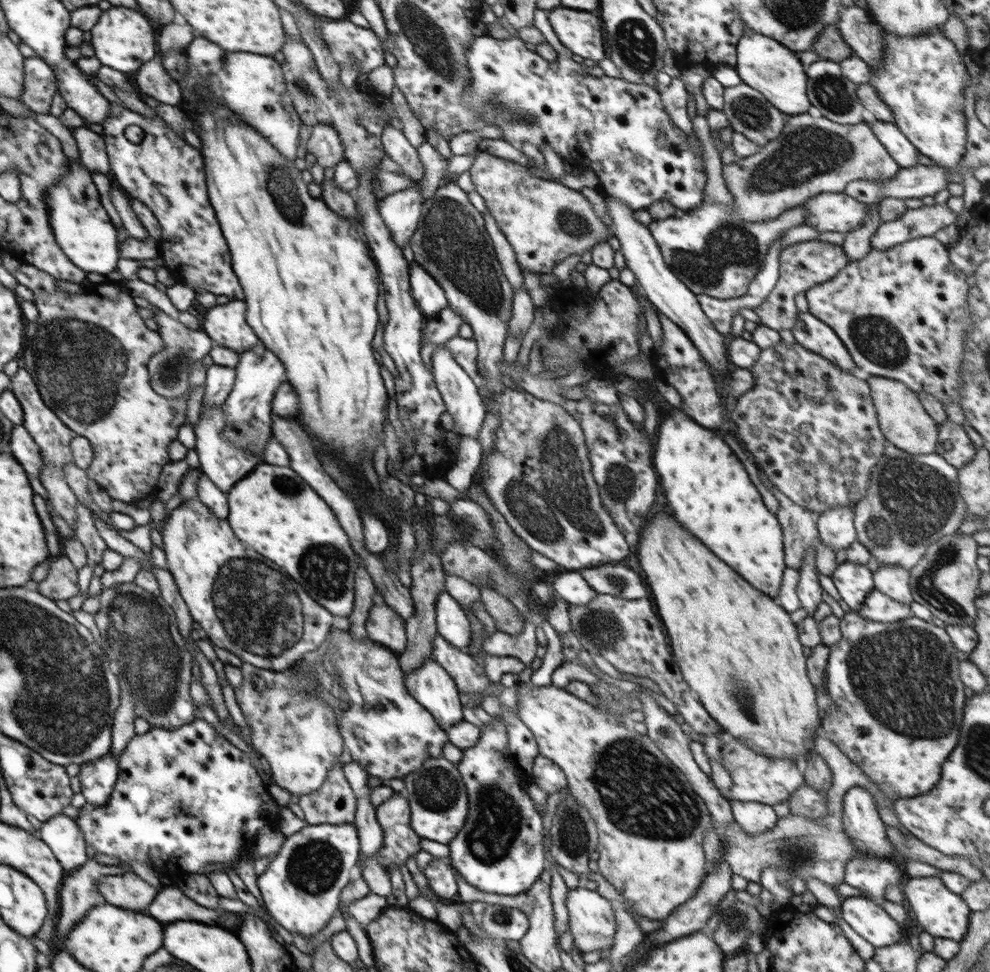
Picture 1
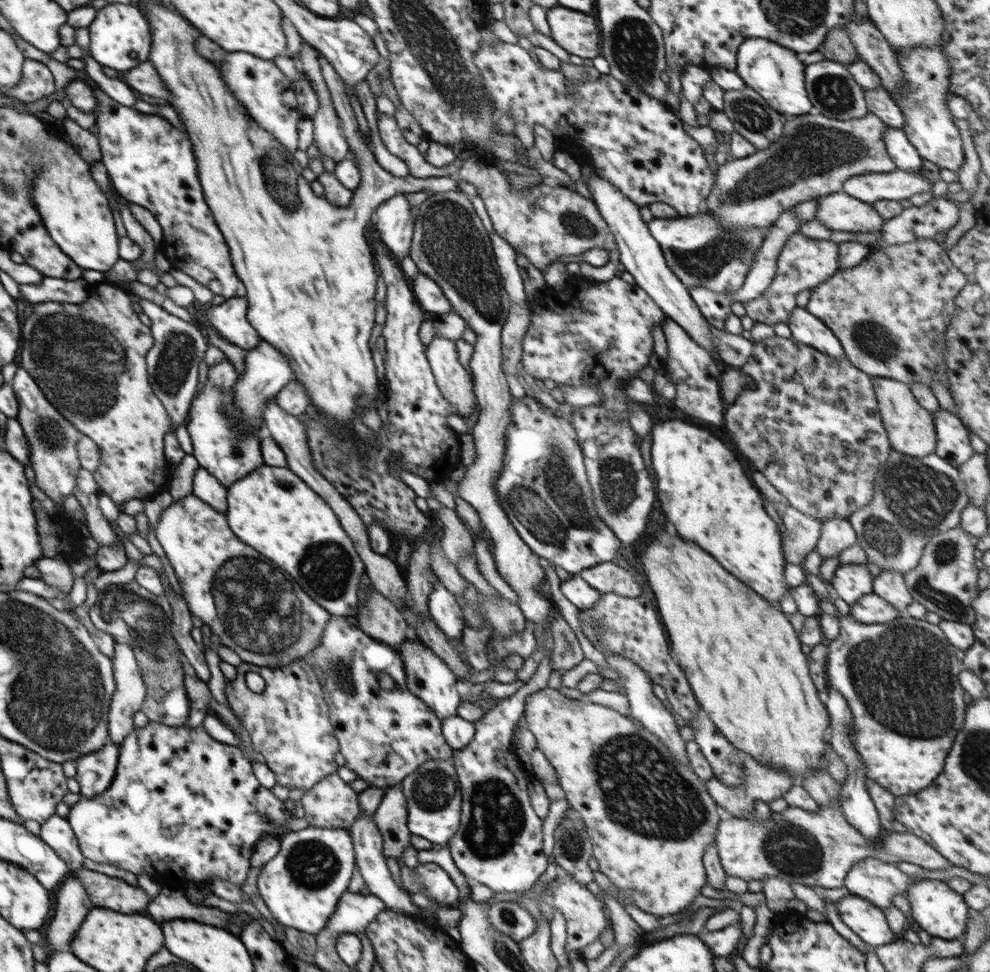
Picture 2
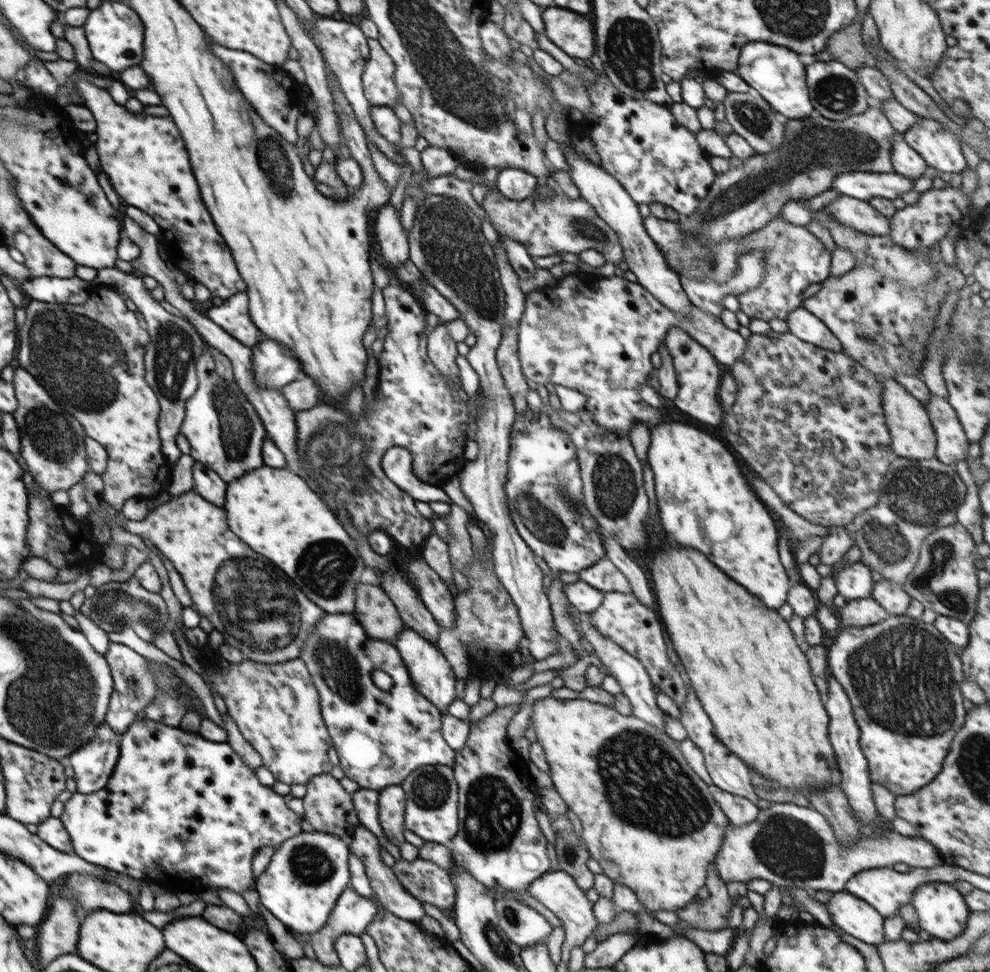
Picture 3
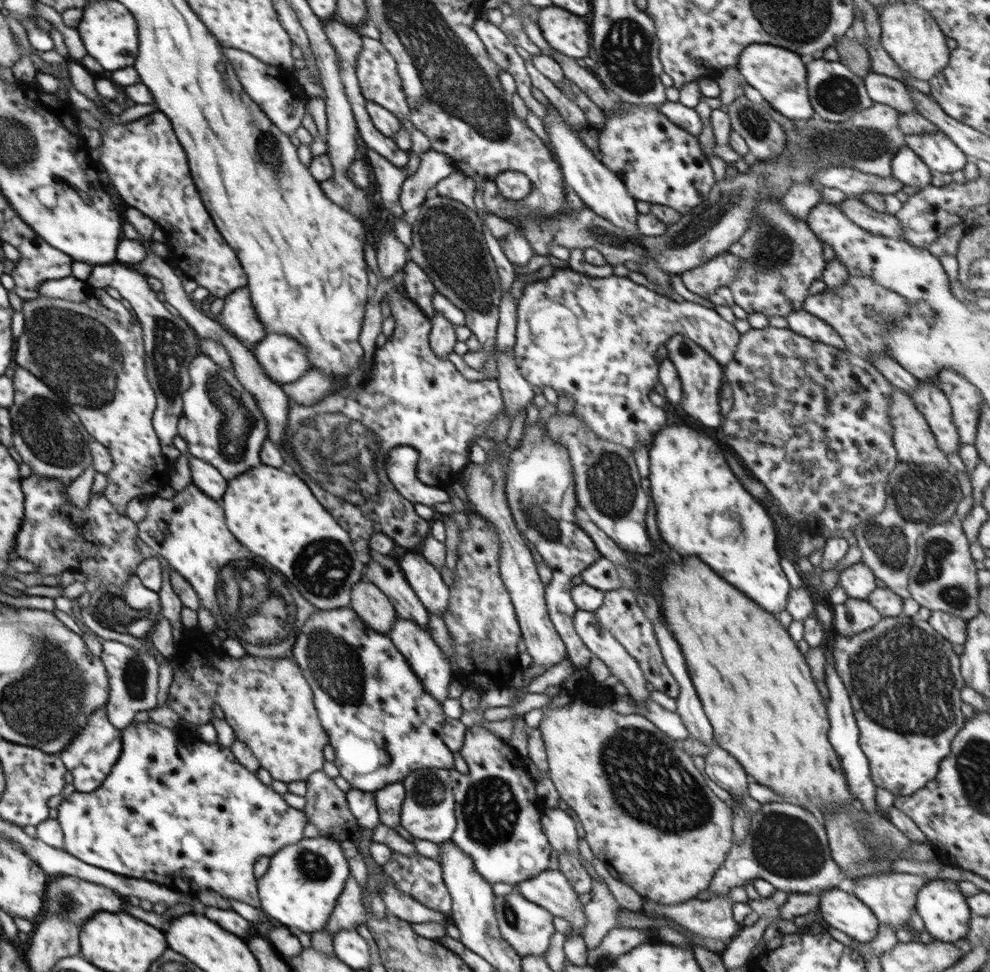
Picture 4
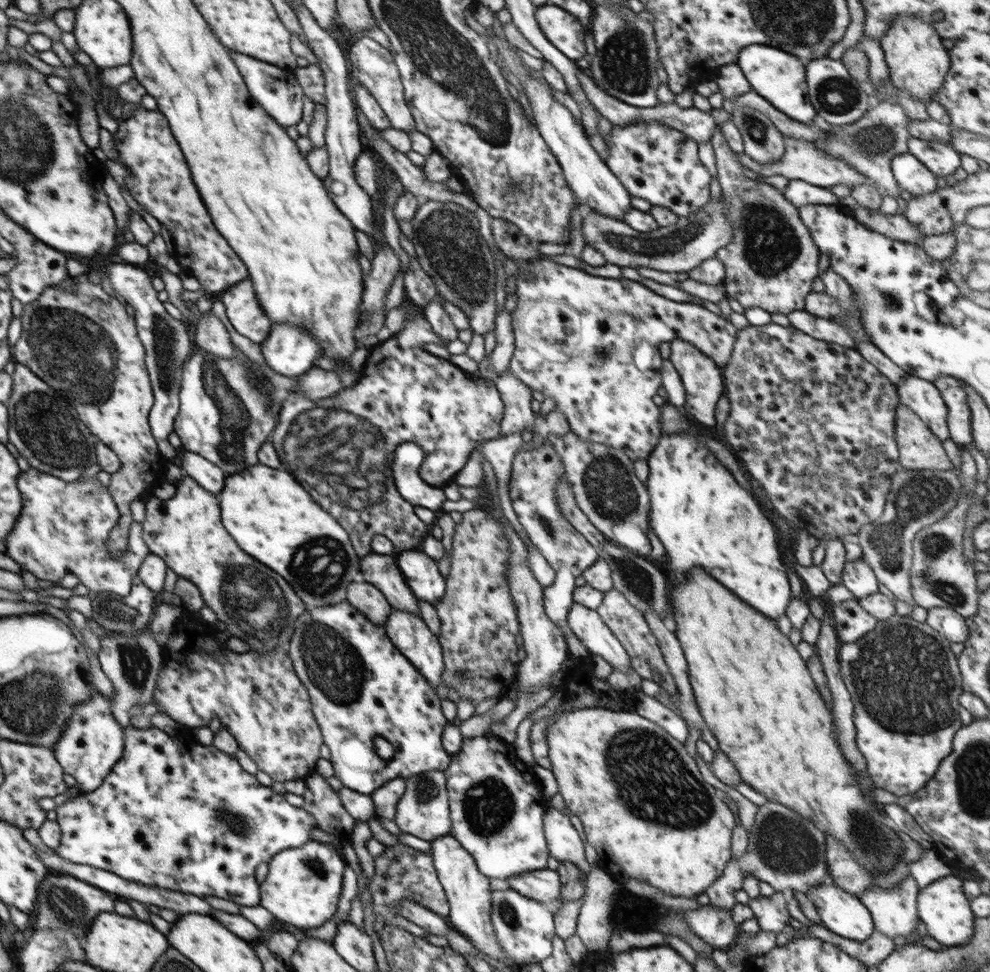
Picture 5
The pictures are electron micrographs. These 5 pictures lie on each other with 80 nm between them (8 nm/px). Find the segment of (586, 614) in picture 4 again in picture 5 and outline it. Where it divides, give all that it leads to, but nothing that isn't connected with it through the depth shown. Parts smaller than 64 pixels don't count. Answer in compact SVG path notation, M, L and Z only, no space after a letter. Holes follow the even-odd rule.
M573 602L567 620L568 627L586 644L585 647L592 656L602 656L612 668L620 672L625 673L631 670L630 655L610 628L601 620L596 610Z

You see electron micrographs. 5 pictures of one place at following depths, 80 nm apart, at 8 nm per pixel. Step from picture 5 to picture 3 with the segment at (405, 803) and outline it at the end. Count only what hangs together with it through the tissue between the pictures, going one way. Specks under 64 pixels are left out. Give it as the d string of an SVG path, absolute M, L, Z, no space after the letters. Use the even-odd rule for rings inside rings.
M426 765L413 770L402 782L407 796L404 826L428 843L444 844L458 833L459 788L453 767Z

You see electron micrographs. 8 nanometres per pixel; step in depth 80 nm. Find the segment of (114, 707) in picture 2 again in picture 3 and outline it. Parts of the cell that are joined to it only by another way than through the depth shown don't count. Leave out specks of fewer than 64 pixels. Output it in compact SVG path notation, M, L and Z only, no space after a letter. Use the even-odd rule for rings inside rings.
M110 642L108 651L104 654L108 661L113 678L114 692L109 700L105 722L118 735L124 734L128 727L137 720L136 714L154 700L157 686L153 677L153 661L147 660L132 648L116 642Z

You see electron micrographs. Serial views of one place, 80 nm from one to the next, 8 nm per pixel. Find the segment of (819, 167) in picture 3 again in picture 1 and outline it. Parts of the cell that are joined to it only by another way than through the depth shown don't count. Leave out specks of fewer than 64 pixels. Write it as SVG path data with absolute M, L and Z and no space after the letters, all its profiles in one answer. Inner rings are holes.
M804 113L791 115L779 138L760 147L758 153L737 158L732 164L724 164L723 178L735 200L730 211L744 220L758 222L772 220L788 209L800 207L817 194L845 192L847 184L853 180L888 180L896 176L899 169L899 164L873 134L868 120L858 124L838 124L823 116L815 118Z

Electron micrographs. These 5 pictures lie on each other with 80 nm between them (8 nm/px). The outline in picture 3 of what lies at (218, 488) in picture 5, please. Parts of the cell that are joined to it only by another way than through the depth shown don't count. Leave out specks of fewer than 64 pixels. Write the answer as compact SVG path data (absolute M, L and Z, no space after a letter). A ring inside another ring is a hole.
M194 461L192 474L195 492L224 509L228 484L224 483L214 470L201 462Z

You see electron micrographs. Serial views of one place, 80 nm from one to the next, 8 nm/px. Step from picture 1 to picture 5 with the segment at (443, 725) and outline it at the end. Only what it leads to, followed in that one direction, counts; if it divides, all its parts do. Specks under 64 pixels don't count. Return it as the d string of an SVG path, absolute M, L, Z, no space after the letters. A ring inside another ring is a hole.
M392 607L384 628L393 646L398 648L435 690L440 684L444 684L442 673L445 671L445 664L441 644L438 637L429 630L420 615Z

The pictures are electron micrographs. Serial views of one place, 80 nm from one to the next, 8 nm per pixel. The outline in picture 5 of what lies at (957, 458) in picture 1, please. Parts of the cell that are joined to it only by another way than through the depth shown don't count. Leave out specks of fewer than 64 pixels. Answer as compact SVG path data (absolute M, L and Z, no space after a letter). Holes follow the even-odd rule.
M906 374L906 377L896 385L898 401L908 406L923 423L937 436L940 441L951 438L948 423L946 423L948 408L944 399L933 382Z

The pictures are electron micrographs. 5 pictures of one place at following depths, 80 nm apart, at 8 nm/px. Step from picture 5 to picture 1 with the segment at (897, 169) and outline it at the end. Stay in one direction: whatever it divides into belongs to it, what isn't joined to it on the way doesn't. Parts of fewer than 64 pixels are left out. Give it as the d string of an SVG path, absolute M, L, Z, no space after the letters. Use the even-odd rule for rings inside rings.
M870 117L869 127L878 141L886 148L886 152L899 164L900 168L910 168L918 164L917 149L891 122L884 122Z

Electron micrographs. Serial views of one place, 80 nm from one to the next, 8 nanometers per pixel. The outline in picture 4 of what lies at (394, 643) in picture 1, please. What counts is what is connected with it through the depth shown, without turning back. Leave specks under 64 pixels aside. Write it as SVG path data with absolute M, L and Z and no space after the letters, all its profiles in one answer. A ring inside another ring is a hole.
M357 582L352 588L351 607L372 631L389 635L397 612L389 598L372 583Z

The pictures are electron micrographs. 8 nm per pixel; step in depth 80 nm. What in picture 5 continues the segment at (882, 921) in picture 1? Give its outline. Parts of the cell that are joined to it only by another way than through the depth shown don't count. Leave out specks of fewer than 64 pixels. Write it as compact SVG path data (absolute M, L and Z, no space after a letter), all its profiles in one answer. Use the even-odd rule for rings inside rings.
M830 883L810 887L806 895L814 904L824 926L834 934L865 941L875 931L870 911L858 897Z

